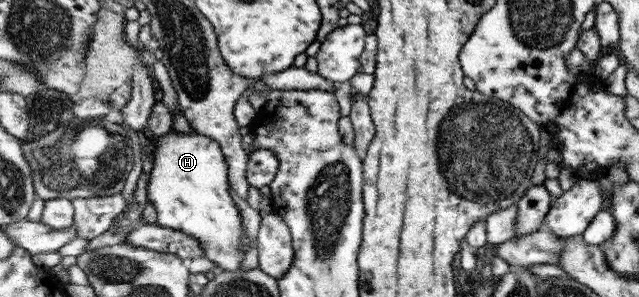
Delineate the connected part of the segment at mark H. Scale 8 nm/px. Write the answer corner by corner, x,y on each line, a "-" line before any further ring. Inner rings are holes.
194,130
189,134
178,131
170,132
168,135
156,137
156,140
155,163
149,173
146,189
148,198
153,201
157,209
158,225
193,235
198,239
199,244
203,245
205,257
215,261
220,269
239,270
246,252
243,251
245,229
242,226
240,211
230,197
229,165
221,143

